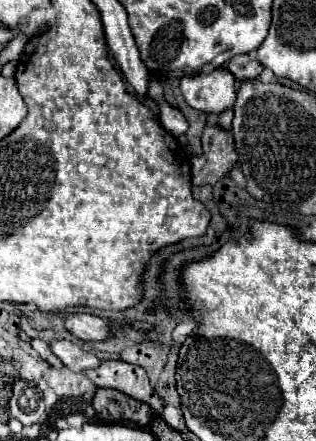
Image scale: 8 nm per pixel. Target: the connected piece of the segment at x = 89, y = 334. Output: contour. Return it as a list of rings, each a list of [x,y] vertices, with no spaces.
[[[71,314],[65,320],[65,330],[85,342],[103,342],[109,338],[109,324],[95,314]]]

